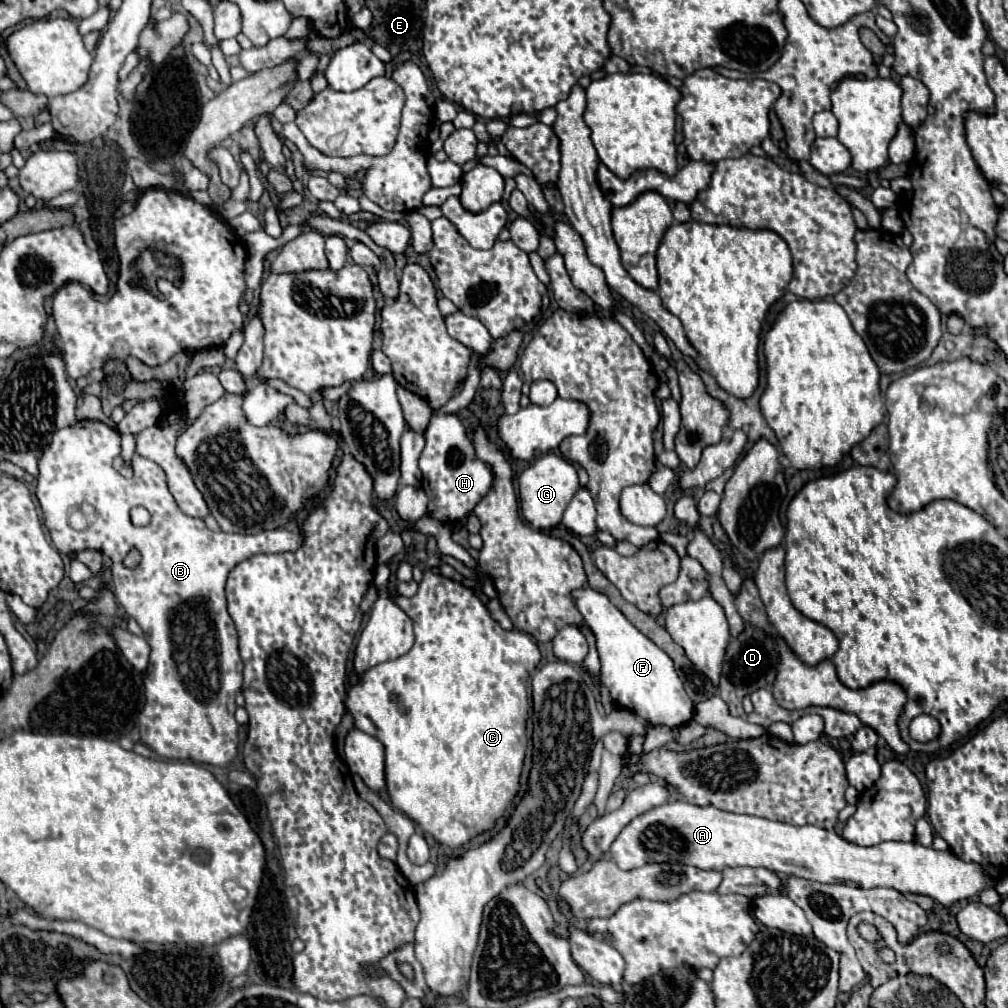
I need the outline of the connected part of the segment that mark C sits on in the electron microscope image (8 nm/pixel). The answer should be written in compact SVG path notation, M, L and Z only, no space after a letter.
M424 574L418 592L412 598L398 598L396 604L412 618L414 622L414 634L416 642L408 654L404 654L398 660L378 664L370 668L364 676L356 678L350 676L350 688L348 688L348 700L346 706L350 714L354 716L354 724L358 730L378 738L386 748L386 786L392 804L402 810L406 816L410 816L414 822L422 826L424 832L430 832L440 844L446 844L450 848L458 848L464 842L468 842L472 836L490 830L494 822L504 814L508 804L518 792L518 780L524 764L526 754L526 716L528 716L528 682L529 674L540 663L541 654L536 642L524 634L522 630L504 630L488 612L488 608L480 602L480 598L460 582L454 582L450 578L444 578L440 574Z

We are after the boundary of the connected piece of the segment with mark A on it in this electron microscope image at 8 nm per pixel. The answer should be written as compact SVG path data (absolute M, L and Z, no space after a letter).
M682 800L666 802L664 806L652 808L652 810L644 812L642 816L634 818L612 842L610 856L622 870L634 870L634 868L640 868L648 862L680 862L680 864L696 866L700 870L724 870L726 866L762 866L762 868L768 868L776 874L800 876L800 878L814 880L814 882L836 882L836 884L848 884L848 886L858 886L858 888L886 886L886 888L894 888L902 894L906 894L906 892L924 894L944 906L950 906L958 900L976 896L984 888L990 888L996 884L994 880L990 880L984 874L982 866L978 866L974 862L964 862L960 858L956 858L950 850L938 852L934 848L926 848L916 840L912 840L912 842L880 842L876 846L858 846L858 844L844 840L842 836L838 836L832 830L824 830L824 828L818 828L812 824L792 826L792 824L774 822L768 818L726 812L726 810L720 810L714 806L696 806L696 804L682 802Z

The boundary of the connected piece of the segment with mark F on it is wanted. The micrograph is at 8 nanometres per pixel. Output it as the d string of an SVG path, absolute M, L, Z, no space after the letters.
M586 584L584 588L572 590L572 598L582 618L596 636L596 650L602 662L602 684L608 688L614 704L632 710L650 726L664 724L670 728L678 728L690 722L694 704L674 670L672 658L648 636L636 630L636 626L628 622L628 618L608 600L606 594L600 594Z

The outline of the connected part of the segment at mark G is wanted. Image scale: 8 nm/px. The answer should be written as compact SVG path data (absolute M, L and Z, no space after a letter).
M550 452L544 456L538 456L518 478L518 490L520 490L520 510L522 516L538 530L554 528L564 514L564 508L580 488L576 468L562 456Z

